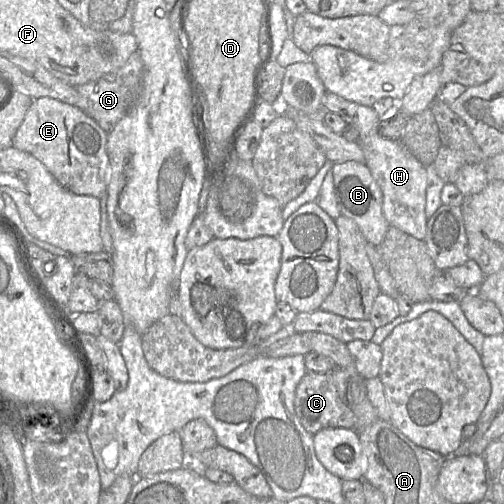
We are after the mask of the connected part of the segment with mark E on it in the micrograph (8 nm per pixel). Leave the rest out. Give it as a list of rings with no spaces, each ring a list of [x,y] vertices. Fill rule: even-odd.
[[[40,97],[34,99],[28,109],[13,146],[37,158],[70,192],[100,198],[111,178],[107,137],[108,133],[79,108],[54,98]]]

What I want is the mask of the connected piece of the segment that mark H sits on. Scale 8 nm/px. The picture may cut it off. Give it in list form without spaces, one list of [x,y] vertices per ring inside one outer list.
[[[326,91],[323,109],[340,115],[347,126],[353,126],[359,133],[358,144],[364,153],[364,163],[383,194],[383,214],[390,226],[401,229],[411,236],[424,240],[428,218],[425,214],[427,172],[400,140],[391,140],[380,135],[380,118],[372,107],[363,106]]]

